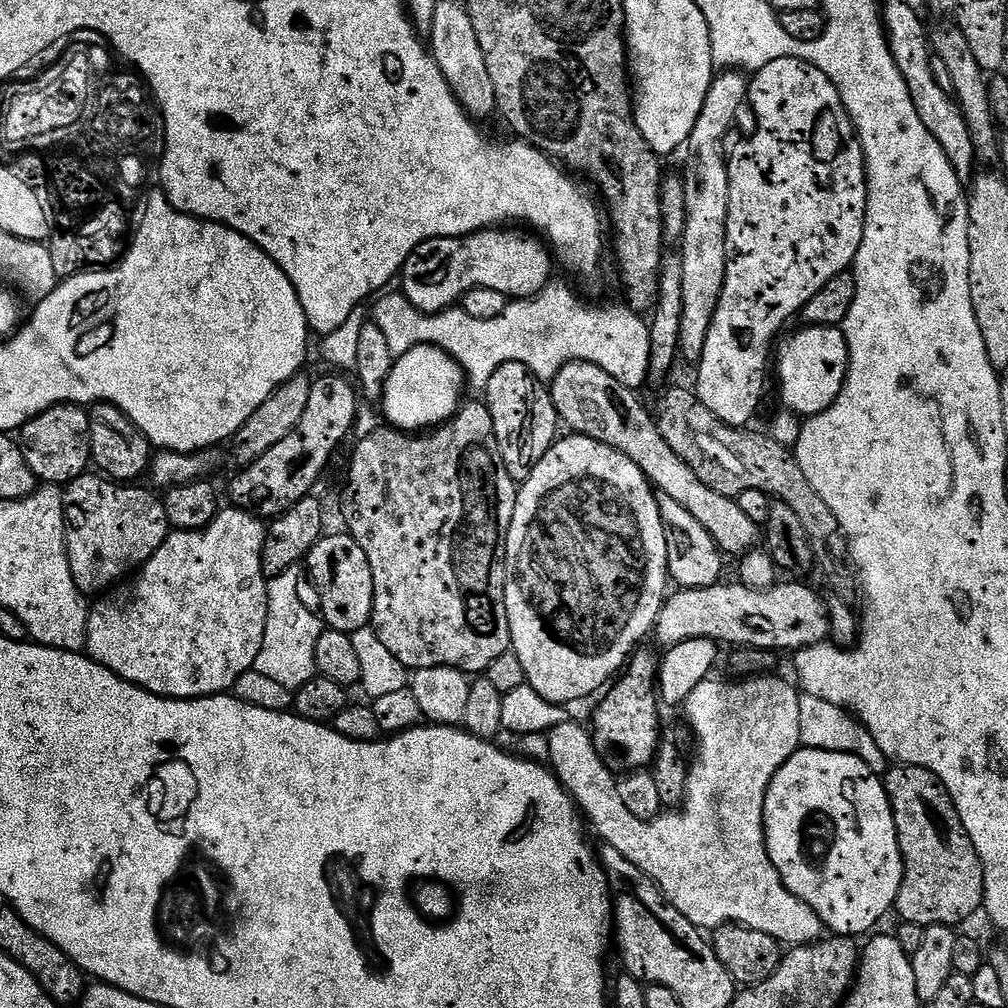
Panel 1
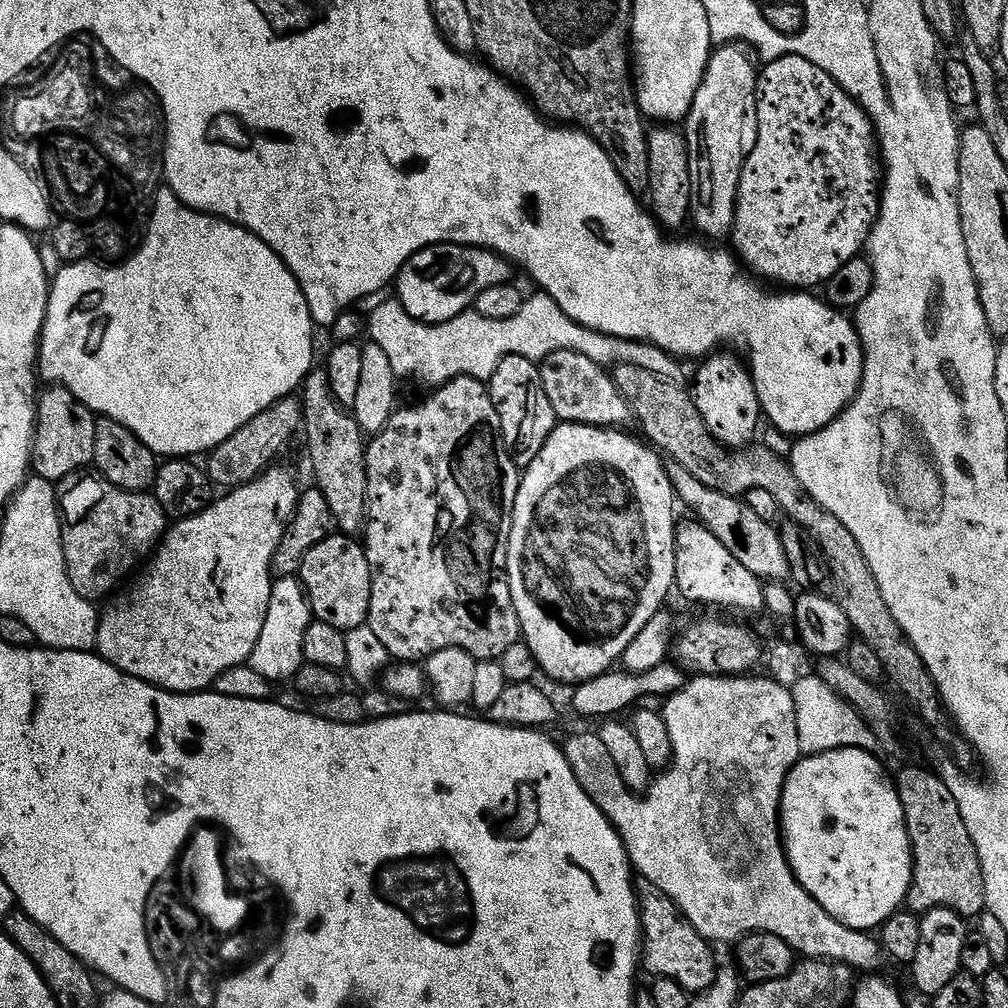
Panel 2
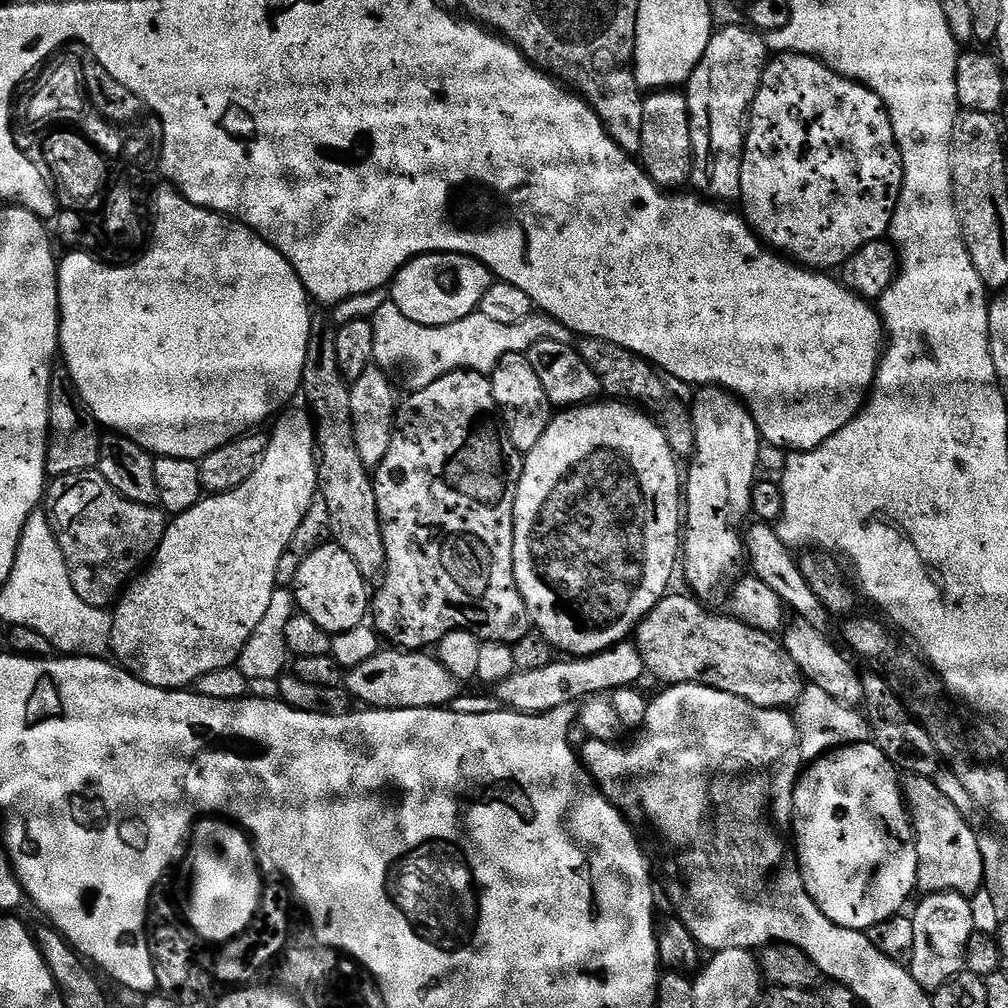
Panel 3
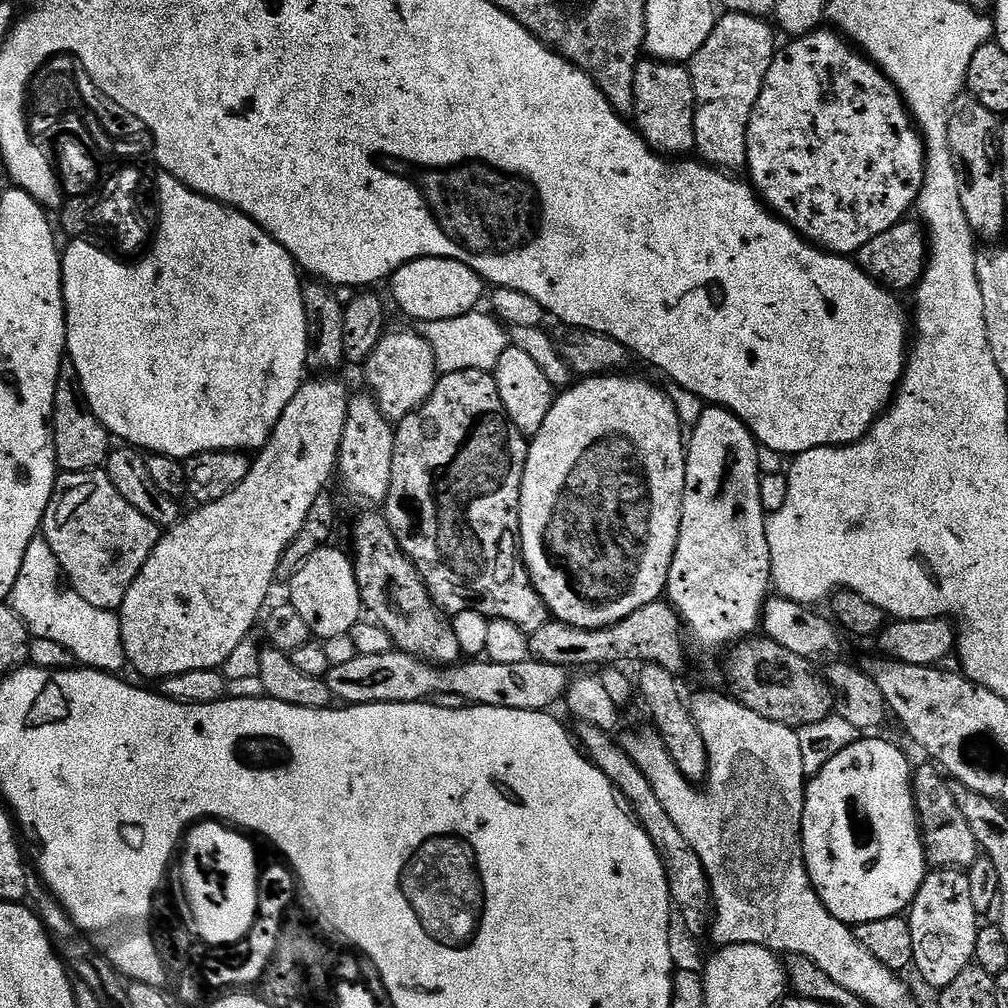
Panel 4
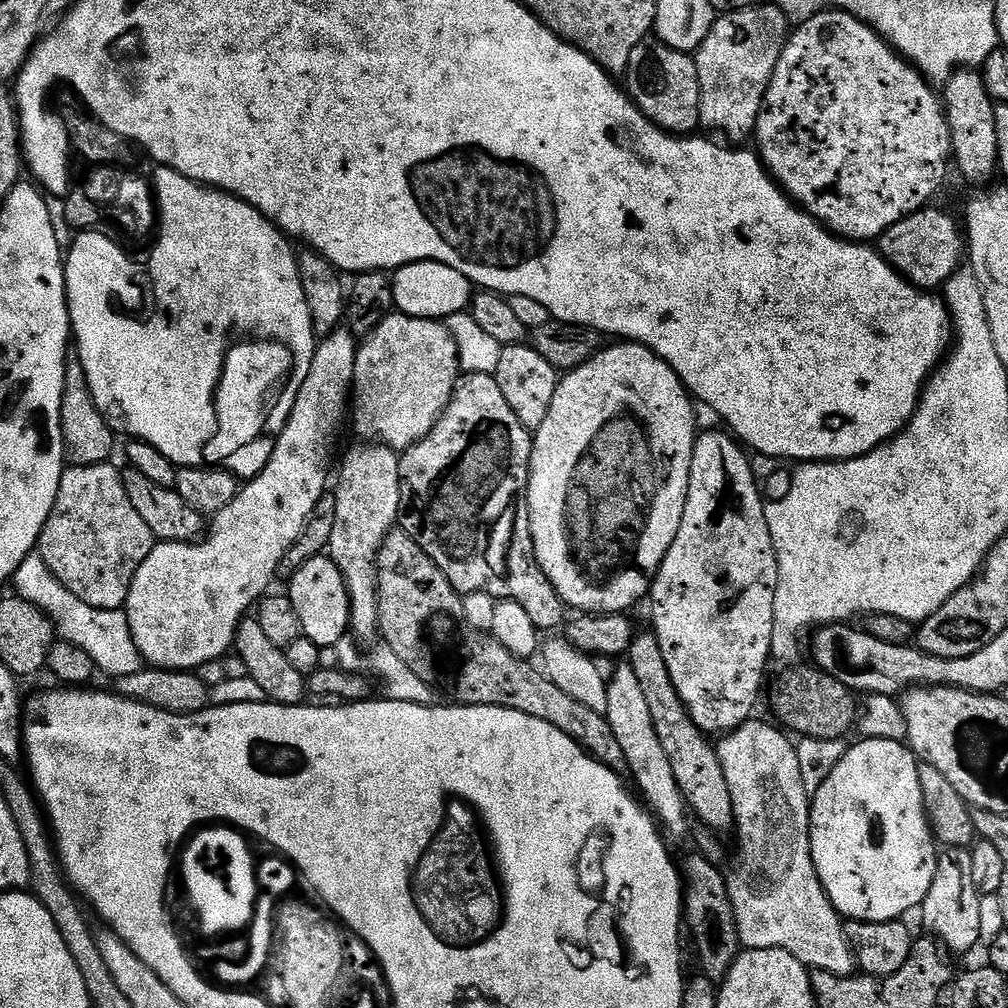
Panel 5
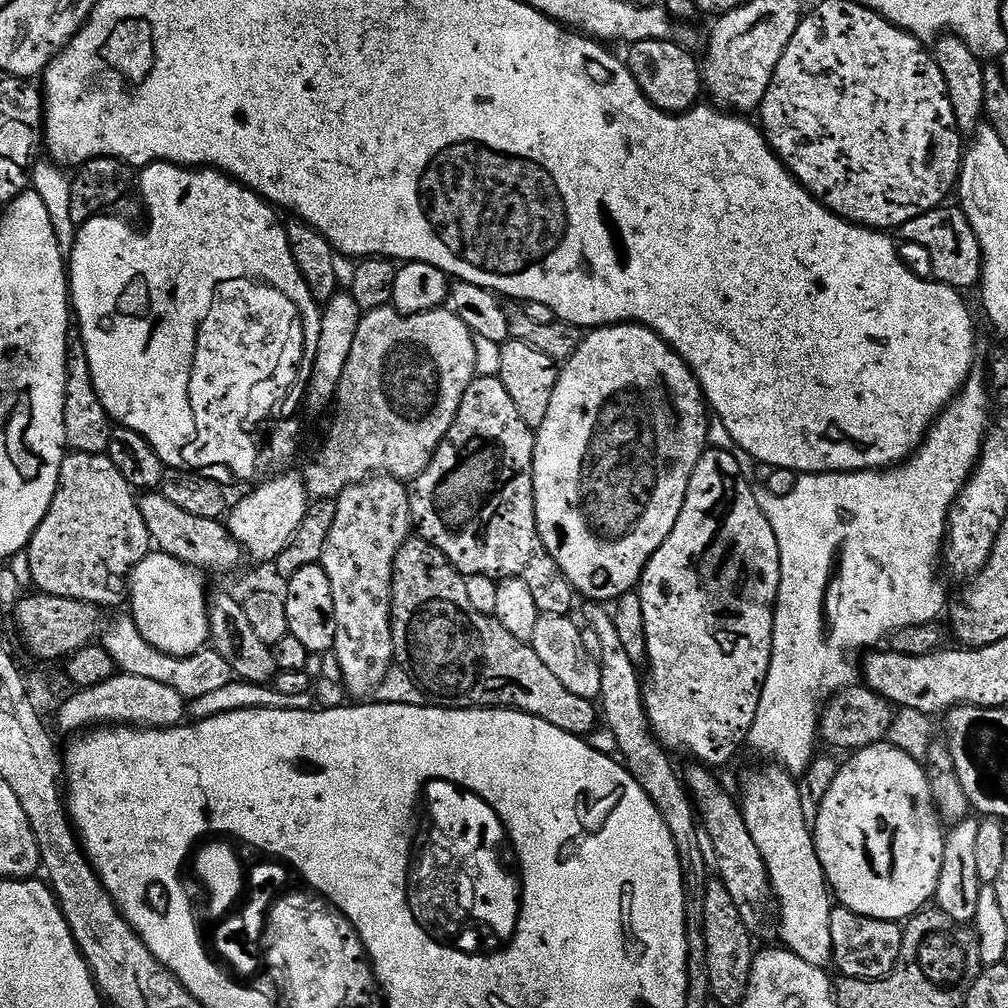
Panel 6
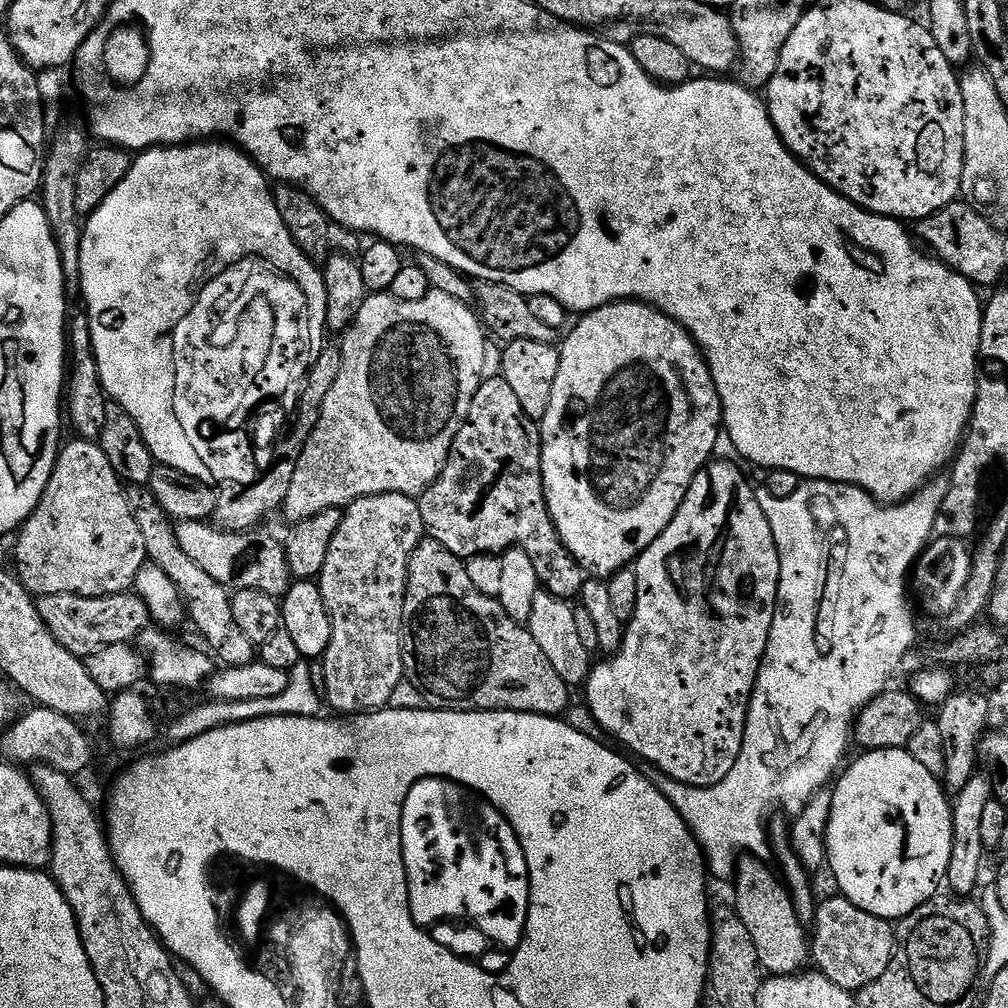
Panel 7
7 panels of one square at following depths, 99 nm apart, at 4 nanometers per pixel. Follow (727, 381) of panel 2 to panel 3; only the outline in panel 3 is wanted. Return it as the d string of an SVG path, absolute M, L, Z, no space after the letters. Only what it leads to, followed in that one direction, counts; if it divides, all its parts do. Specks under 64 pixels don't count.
M704 386L697 392L700 393L696 401L690 404L696 450L692 469L686 472L686 535L682 540L682 564L688 567L688 580L698 591L712 592L735 570L736 559L739 556L741 559L746 552L742 529L752 510L751 492L758 480L756 467L760 464L762 437L747 407L732 393L715 386Z

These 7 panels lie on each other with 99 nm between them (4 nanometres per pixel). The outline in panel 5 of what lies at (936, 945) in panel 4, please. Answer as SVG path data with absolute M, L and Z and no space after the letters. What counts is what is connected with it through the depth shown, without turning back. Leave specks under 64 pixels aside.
M945 847L939 853L934 882L930 882L930 890L922 905L924 920L932 927L931 935L952 954L968 952L981 943L981 894L974 886L974 877L970 870L971 857L972 853L968 848Z

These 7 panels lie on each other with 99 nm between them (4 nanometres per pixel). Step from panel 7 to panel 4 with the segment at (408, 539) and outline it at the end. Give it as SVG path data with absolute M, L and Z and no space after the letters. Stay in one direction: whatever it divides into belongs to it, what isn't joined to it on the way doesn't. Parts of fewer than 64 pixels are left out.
M353 395L348 401L348 421L340 443L338 472L341 477L344 475L345 486L358 499L383 505L392 486L396 433L393 421L384 415L375 395L367 395Z

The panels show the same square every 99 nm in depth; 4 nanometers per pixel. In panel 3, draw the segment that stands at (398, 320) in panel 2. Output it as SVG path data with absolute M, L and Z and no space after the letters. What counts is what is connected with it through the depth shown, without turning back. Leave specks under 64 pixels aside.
M385 302L371 321L375 367L385 370L405 368L412 375L410 380L413 389L425 388L430 386L430 382L461 370L491 374L505 356L527 353L535 349L539 340L557 340L566 344L574 336L570 329L557 324L547 314L533 314L524 324L502 326L502 322L494 322L477 310L453 324L422 326L418 322L410 322L410 318L406 318L406 314L402 314L402 310L398 310L398 306L391 302Z

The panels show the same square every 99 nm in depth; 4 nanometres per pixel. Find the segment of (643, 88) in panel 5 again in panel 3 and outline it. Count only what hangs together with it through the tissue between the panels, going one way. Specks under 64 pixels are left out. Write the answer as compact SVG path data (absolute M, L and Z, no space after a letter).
M656 90L645 99L638 154L645 171L661 188L680 190L683 189L680 187L684 184L686 186L691 181L695 158L693 136L690 134L688 97L683 91Z

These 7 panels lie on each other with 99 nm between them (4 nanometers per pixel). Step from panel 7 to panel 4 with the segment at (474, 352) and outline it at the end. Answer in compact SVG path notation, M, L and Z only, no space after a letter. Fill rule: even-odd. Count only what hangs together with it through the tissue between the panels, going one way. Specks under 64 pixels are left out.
M389 331L385 335L380 345L376 347L376 353L366 361L366 368L376 372L376 377L372 380L373 389L371 388L371 391L374 393L385 416L403 418L409 412L415 412L416 409L428 403L438 379L437 369L433 367L435 362L434 350L419 331ZM416 364L424 365L421 368L416 368Z

